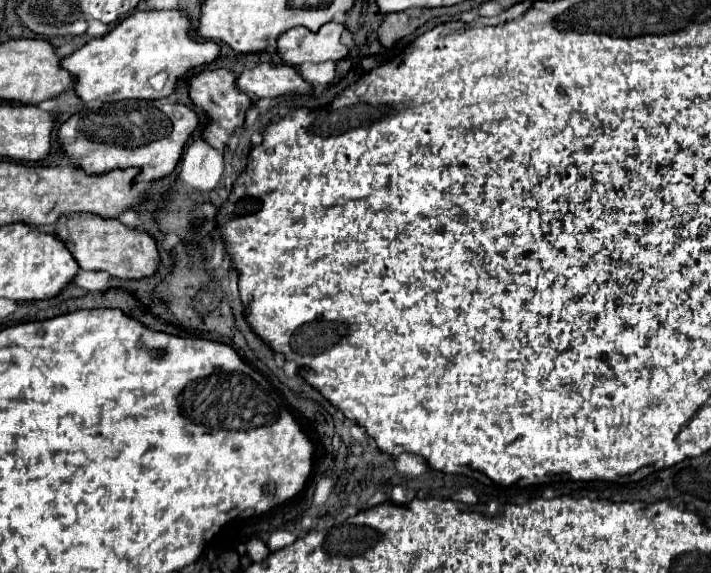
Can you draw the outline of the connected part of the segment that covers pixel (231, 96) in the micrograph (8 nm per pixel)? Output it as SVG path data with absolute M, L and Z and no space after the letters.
M215 68L215 70L203 70L199 74L193 74L191 78L187 78L187 92L191 96L191 102L199 108L205 110L207 114L207 126L201 132L201 138L211 144L213 148L219 148L223 152L227 138L231 136L231 132L235 128L243 126L245 120L245 112L247 108L253 104L253 100L243 94L237 86L235 86L235 78L237 74L229 72L227 68Z

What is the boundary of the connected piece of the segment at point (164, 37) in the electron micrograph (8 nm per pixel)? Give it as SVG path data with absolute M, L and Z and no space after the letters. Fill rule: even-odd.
M137 10L131 16L127 16L125 20L121 20L109 34L89 40L83 48L79 48L71 56L63 58L61 68L73 76L73 90L75 90L77 98L81 98L83 102L93 102L93 100L117 102L117 100L127 100L127 98L155 100L155 98L165 98L165 96L173 94L175 82L179 78L185 78L193 70L201 70L201 66L211 64L217 58L217 54L219 54L219 46L215 42L193 38L189 18L185 14L181 14L179 10L161 10L161 12ZM157 74L159 74L159 88L155 88L151 84L151 78Z

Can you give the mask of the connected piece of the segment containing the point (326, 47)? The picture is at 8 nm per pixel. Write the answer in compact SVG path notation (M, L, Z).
M327 22L319 28L319 32L311 32L307 28L291 28L277 38L277 54L289 66L301 66L303 62L327 62L341 60L347 56L347 46L341 44L341 34L345 26Z

